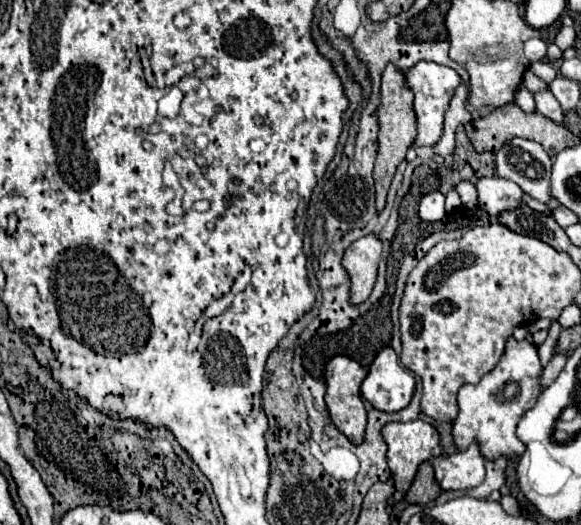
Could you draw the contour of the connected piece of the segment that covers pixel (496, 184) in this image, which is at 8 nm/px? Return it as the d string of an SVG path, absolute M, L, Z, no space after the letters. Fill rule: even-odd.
M491 176L491 178L481 178L475 186L479 192L479 206L487 210L489 216L493 218L525 206L523 200L525 192L511 180Z

